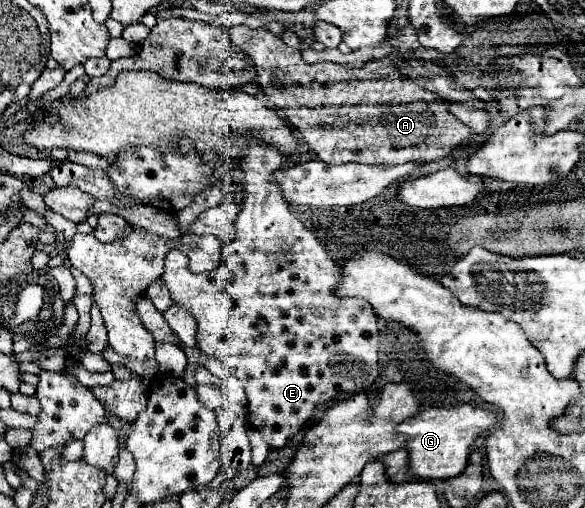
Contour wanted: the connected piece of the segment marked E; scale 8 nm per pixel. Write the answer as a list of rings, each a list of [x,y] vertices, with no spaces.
[[[251,142],[241,162],[241,168],[247,174],[245,202],[235,224],[237,236],[223,246],[223,262],[213,272],[191,274],[187,256],[179,250],[171,250],[165,258],[163,280],[173,302],[185,306],[195,316],[199,348],[227,364],[243,382],[249,424],[257,430],[271,426],[273,430],[287,430],[287,436],[295,436],[311,422],[315,412],[345,400],[347,394],[373,388],[373,382],[379,376],[379,328],[375,326],[377,320],[373,318],[371,306],[361,306],[359,298],[341,298],[337,304],[343,312],[335,312],[335,286],[339,284],[335,262],[283,200],[275,170],[283,170],[285,166],[287,158],[283,154],[263,148],[261,142]]]

